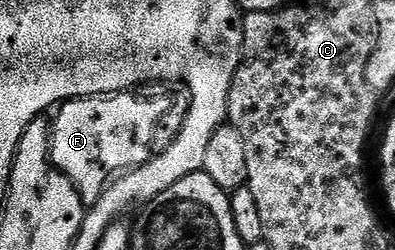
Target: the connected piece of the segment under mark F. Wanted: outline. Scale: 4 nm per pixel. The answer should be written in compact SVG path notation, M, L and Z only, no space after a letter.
M142 93L67 99L57 108L58 116L52 119L50 162L70 179L86 209L103 198L111 182L110 175L117 171L142 169L151 162L150 150L154 147L154 134L166 111L166 103L162 99L145 99L138 94Z

